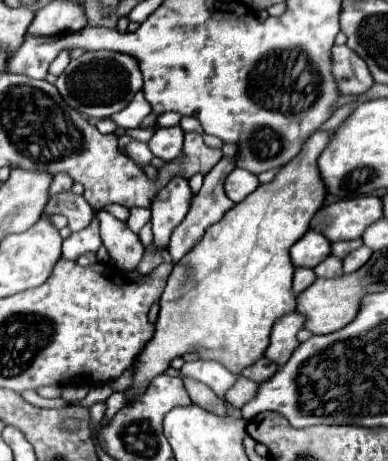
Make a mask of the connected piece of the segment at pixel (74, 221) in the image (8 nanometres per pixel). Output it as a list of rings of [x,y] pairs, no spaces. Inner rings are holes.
[[[72,190],[54,194],[48,200],[44,212],[46,214],[62,214],[62,216],[66,216],[68,218],[68,228],[72,232],[86,228],[90,224],[90,220],[92,220],[92,214],[94,214],[94,210],[86,202],[86,198],[74,194]]]

